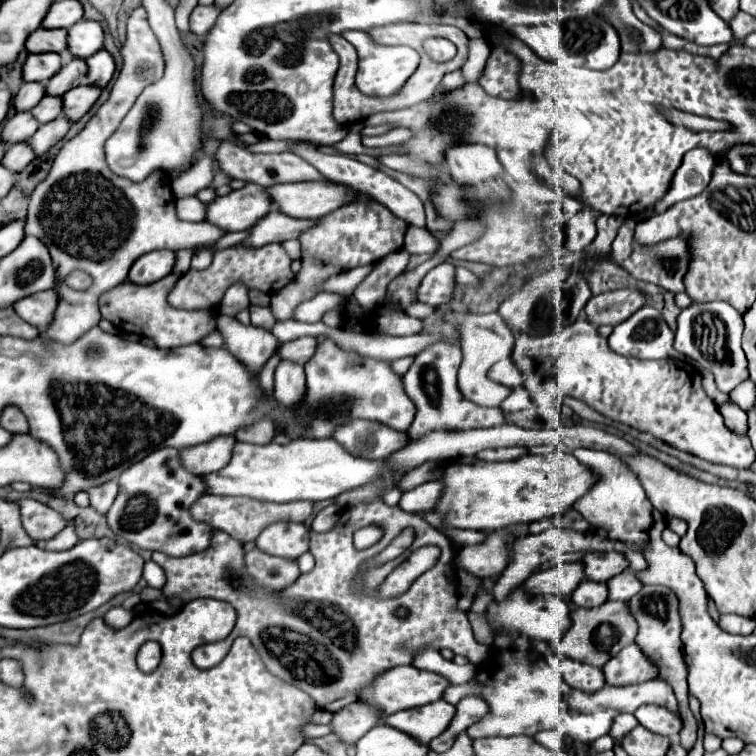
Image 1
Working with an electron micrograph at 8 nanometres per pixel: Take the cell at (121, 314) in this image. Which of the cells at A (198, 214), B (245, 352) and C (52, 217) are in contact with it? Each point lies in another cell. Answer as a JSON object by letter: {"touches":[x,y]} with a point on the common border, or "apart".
{"A":"apart","B":{"touches":[216,321]},"C":{"touches":[104,292]}}

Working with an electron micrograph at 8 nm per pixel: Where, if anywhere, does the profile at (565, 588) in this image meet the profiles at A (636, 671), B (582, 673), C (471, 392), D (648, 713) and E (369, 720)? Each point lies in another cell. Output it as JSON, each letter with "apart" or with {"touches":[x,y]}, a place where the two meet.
{"A":"apart","B":"apart","C":"apart","D":"apart","E":"apart"}

